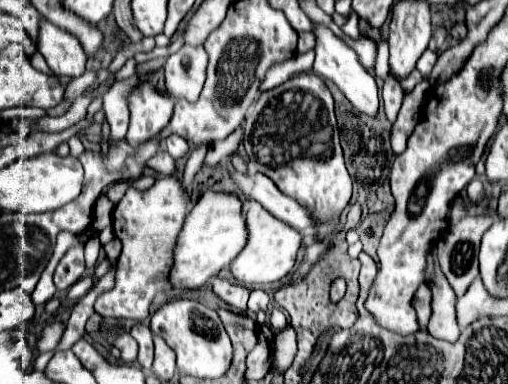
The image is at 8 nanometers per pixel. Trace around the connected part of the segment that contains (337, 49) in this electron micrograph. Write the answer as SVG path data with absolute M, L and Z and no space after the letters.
M318 24L314 28L314 34L318 38L316 42L316 60L312 66L312 72L316 72L322 78L332 80L342 92L344 96L354 104L354 108L358 108L362 114L368 116L376 116L378 112L378 92L376 92L376 80L372 74L368 74L368 70L358 62L358 56L352 48L348 48L330 28Z

